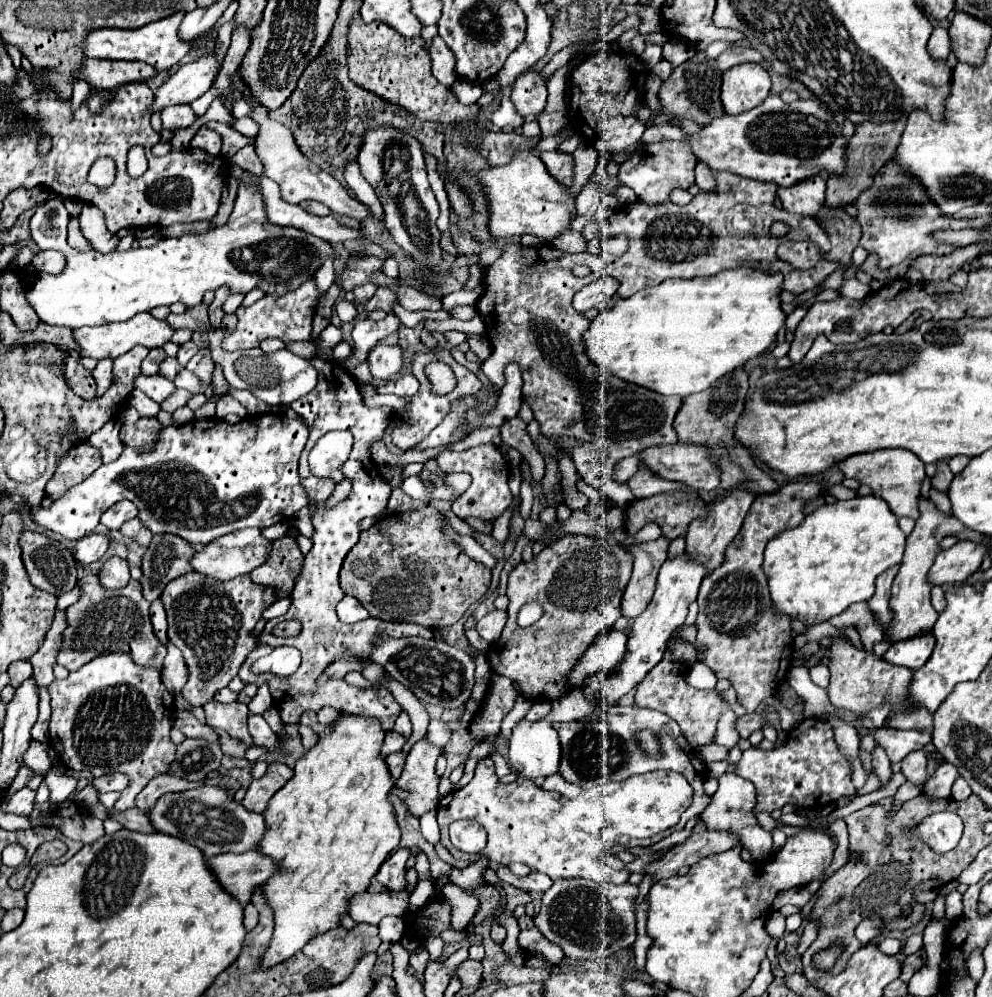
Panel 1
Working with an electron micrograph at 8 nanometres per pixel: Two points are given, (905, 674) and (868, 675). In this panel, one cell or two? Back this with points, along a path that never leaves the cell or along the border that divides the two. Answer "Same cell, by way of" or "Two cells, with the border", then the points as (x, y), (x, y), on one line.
Same cell, by way of (894, 671), (887, 675)

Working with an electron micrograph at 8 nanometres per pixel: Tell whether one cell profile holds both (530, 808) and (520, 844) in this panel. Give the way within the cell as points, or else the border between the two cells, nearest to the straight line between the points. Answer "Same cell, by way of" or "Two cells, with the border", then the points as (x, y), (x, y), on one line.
Same cell, by way of (516, 822)

